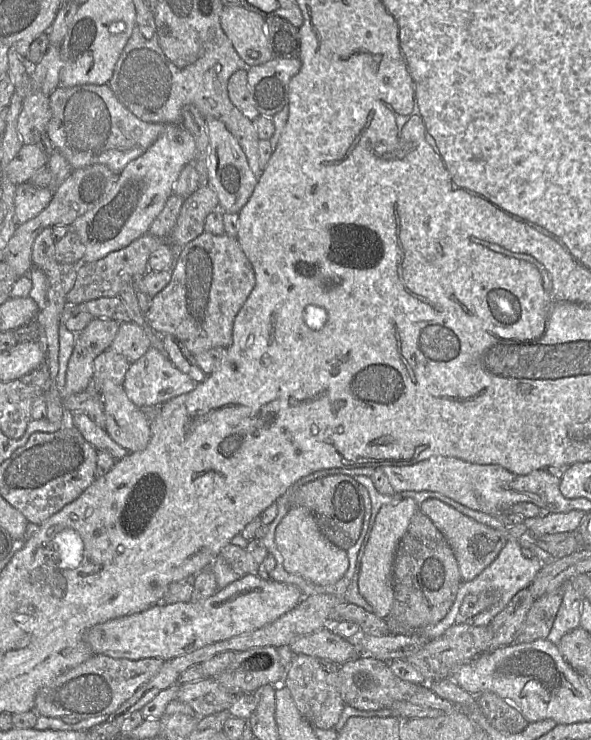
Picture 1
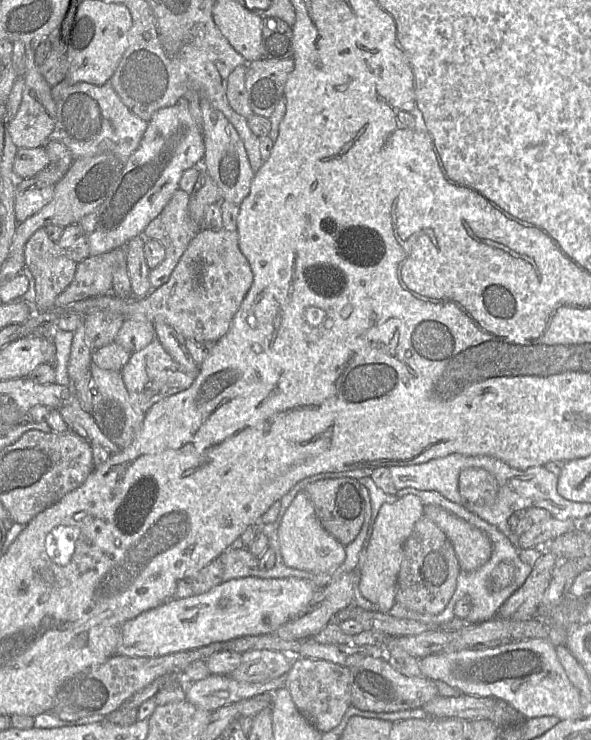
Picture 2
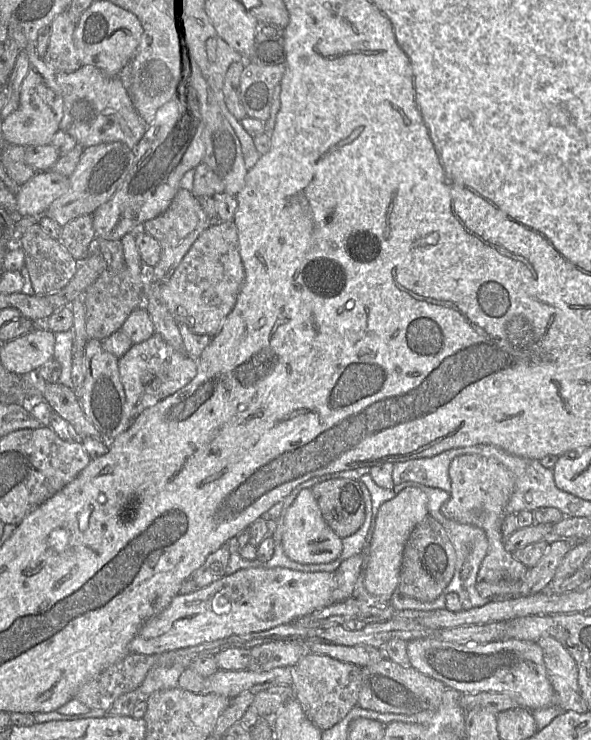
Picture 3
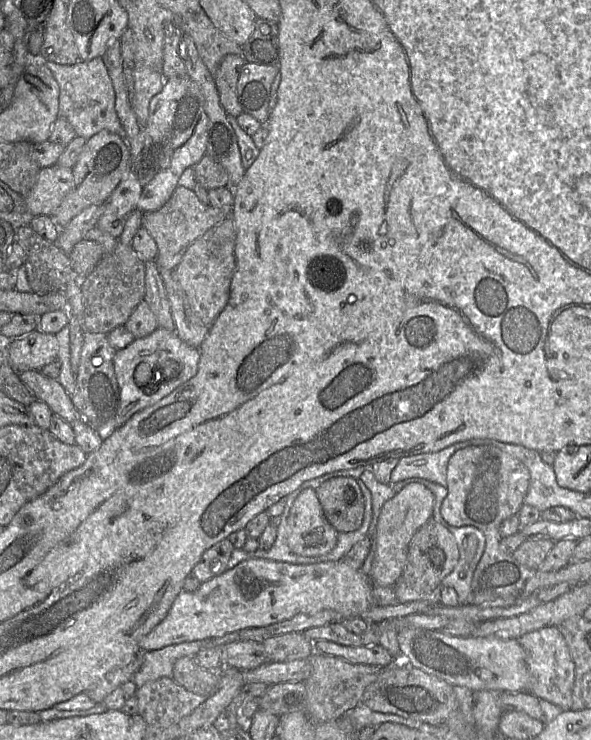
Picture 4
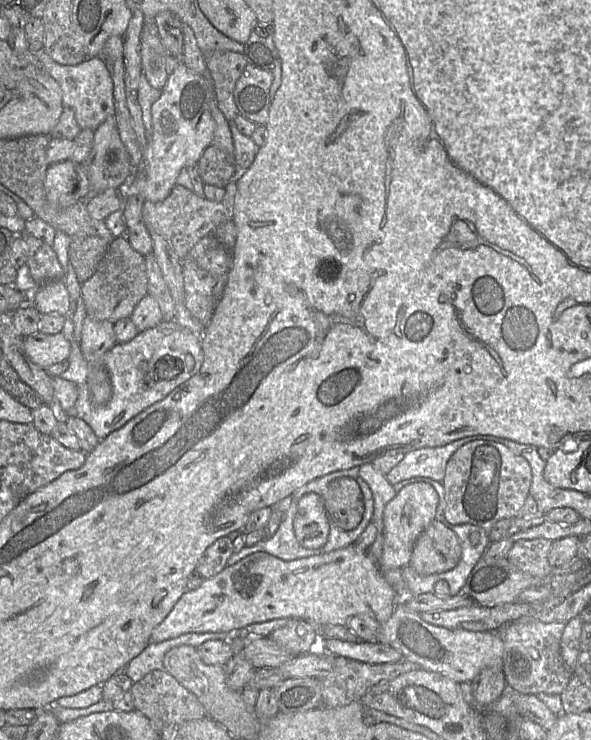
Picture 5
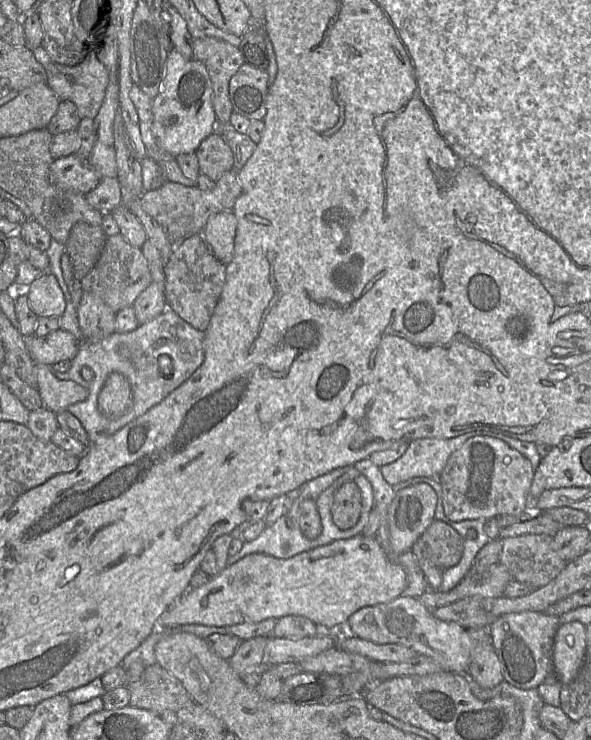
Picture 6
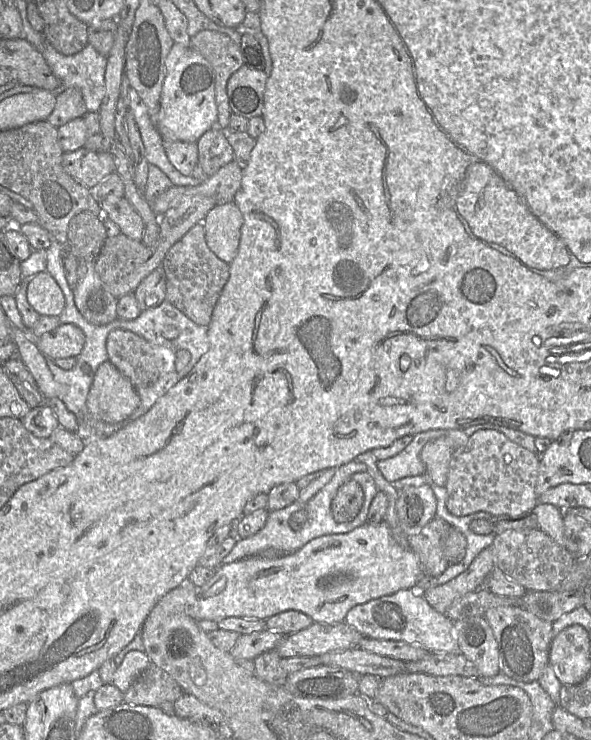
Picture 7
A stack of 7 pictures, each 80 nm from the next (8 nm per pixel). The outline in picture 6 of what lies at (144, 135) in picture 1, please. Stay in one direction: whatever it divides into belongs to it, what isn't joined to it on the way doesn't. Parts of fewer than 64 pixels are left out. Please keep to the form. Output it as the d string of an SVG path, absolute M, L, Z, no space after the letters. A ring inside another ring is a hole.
M42 46L32 49L36 60L44 67L47 75L47 85L60 100L73 102L80 118L94 119L103 103L105 91L109 82L106 64L91 51L82 59L72 63L54 61Z

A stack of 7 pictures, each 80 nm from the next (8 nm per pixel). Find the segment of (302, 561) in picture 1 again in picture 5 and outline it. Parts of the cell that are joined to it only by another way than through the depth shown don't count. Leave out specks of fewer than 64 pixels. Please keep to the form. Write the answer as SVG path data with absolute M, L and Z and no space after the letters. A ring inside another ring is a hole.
M303 495L297 506L293 528L298 543L307 549L322 548L329 536L330 520L320 495Z

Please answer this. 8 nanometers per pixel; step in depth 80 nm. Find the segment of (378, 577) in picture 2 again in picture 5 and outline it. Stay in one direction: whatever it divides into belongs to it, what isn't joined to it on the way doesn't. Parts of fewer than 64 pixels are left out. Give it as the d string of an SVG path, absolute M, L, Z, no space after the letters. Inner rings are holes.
M411 483L402 488L385 506L383 514L383 546L378 565L380 570L403 569L412 555L417 538L435 520L439 497L427 483Z

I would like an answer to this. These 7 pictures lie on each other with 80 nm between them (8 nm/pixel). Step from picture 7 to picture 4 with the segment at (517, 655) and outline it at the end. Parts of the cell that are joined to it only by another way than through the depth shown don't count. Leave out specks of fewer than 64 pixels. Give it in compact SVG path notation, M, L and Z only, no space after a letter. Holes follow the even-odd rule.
M557 626L542 627L519 637L518 642L525 651L526 664L531 674L531 690L529 692L537 696L539 699L545 699L559 706L562 711L571 710L572 691L575 680L575 664L571 657L564 636L562 635L559 628Z

